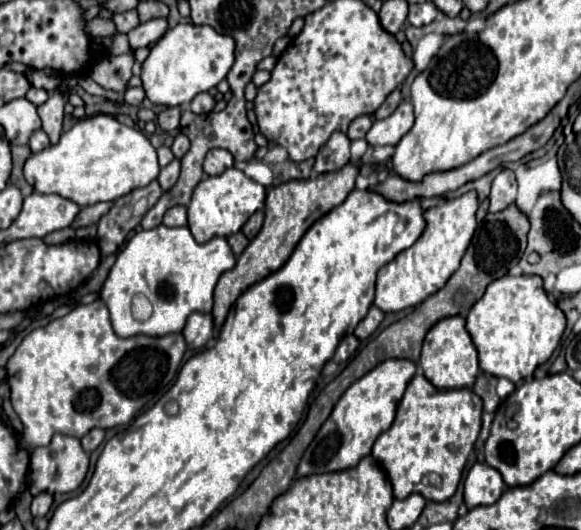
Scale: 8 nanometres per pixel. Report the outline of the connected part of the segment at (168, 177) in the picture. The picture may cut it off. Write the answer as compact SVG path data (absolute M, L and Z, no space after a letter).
M172 160L166 168L162 168L162 172L160 172L160 176L158 176L160 188L162 188L164 192L168 192L168 190L176 184L178 174L180 174L180 160Z

